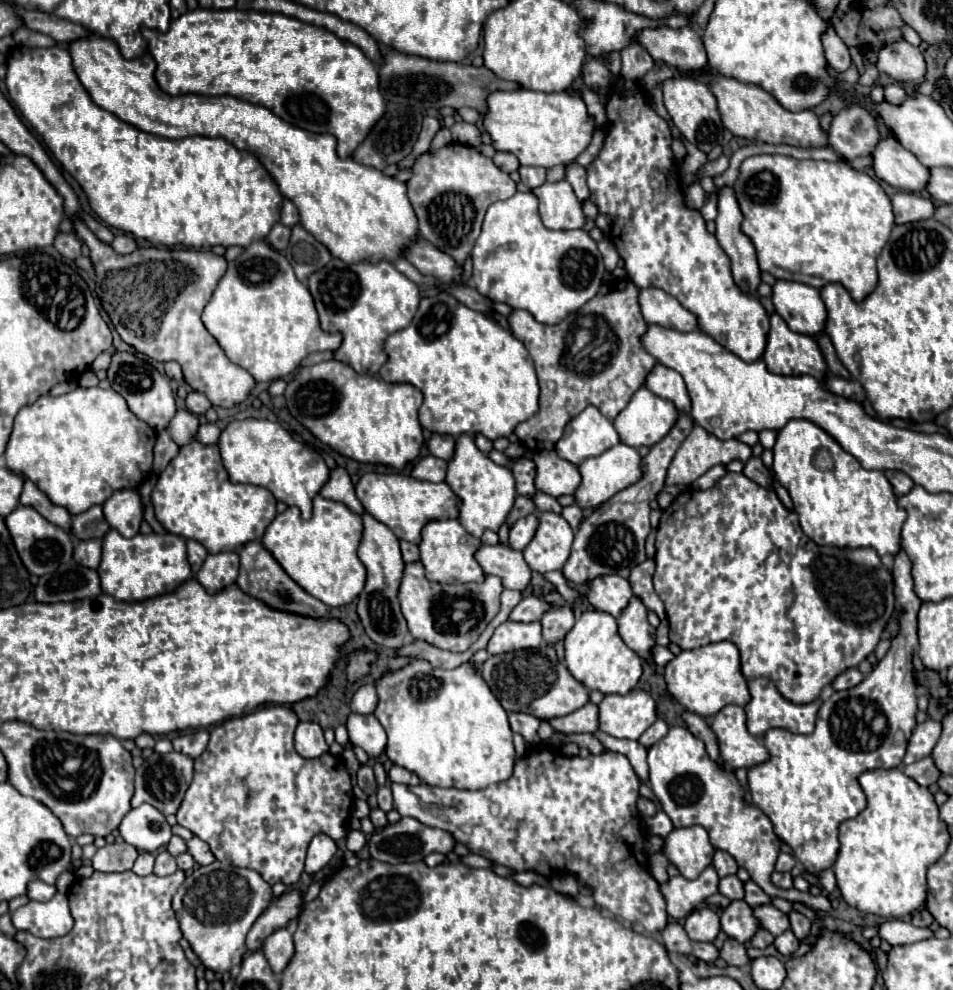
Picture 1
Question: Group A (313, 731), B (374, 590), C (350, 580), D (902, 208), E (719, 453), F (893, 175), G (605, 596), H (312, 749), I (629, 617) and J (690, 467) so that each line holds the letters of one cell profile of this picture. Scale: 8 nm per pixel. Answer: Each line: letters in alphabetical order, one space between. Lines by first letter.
A H
B
C
D
E J
F
G
I

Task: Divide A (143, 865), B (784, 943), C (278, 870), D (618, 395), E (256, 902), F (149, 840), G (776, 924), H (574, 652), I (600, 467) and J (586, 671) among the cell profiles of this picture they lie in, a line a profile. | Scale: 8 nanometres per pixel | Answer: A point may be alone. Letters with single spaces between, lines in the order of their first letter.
A
B
C
D
E
F
G
H J
I

